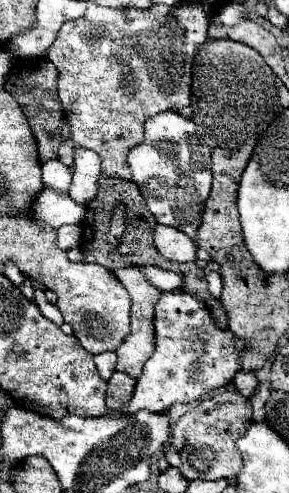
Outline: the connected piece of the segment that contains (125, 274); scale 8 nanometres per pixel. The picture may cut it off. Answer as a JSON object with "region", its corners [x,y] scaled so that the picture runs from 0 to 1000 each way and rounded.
{"region":[[[426,542],[426,546],[398,546],[391,550],[398,562],[426,574],[426,582],[446,590],[453,598],[453,675],[446,684],[419,696],[419,704],[405,708],[405,740],[398,753],[433,753],[453,765],[481,765],[488,748],[502,740],[502,732],[529,720],[536,708],[536,663],[529,663],[529,639],[536,639],[536,619],[557,602],[557,590],[543,582],[529,582],[502,558],[488,554],[481,542]]]}

